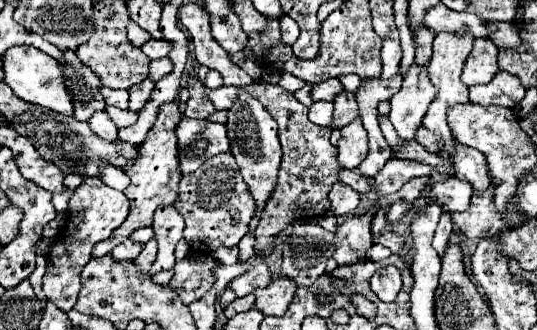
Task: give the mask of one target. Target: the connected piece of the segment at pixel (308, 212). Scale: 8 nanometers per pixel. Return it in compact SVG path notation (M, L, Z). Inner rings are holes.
M263 80L251 82L249 86L245 86L245 92L257 98L279 124L279 140L283 146L283 162L277 186L255 230L255 254L259 258L267 258L275 250L273 238L281 230L297 220L323 216L329 210L329 190L333 182L339 180L339 172L343 170L343 166L337 162L337 148L329 142L331 130L309 122L307 106L297 102L293 92L287 92L285 88L267 84Z

